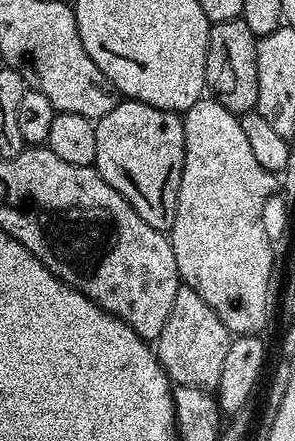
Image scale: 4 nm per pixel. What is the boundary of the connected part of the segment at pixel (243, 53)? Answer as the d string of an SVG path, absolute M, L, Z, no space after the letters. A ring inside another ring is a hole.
M241 17L231 21L215 21L211 24L206 48L206 87L209 96L213 97L228 111L236 114L251 112L258 103L258 76L256 75L256 51L259 38L255 37L252 27L244 23Z

